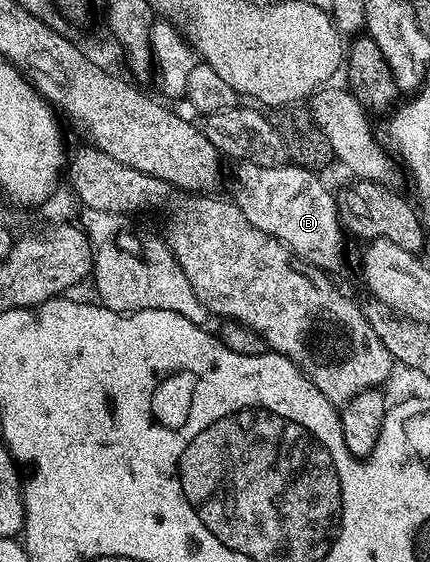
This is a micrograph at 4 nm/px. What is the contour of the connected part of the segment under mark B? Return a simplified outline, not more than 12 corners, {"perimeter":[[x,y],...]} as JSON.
{"perimeter":[[238,165],[247,222],[336,273],[343,220],[320,175]]}

